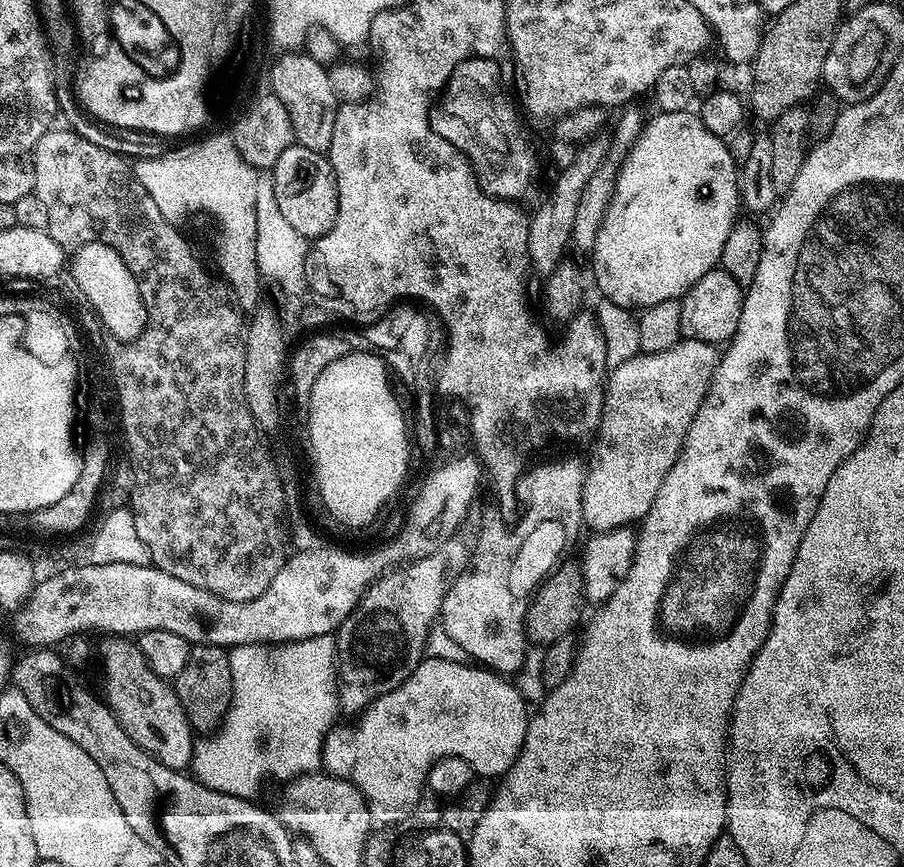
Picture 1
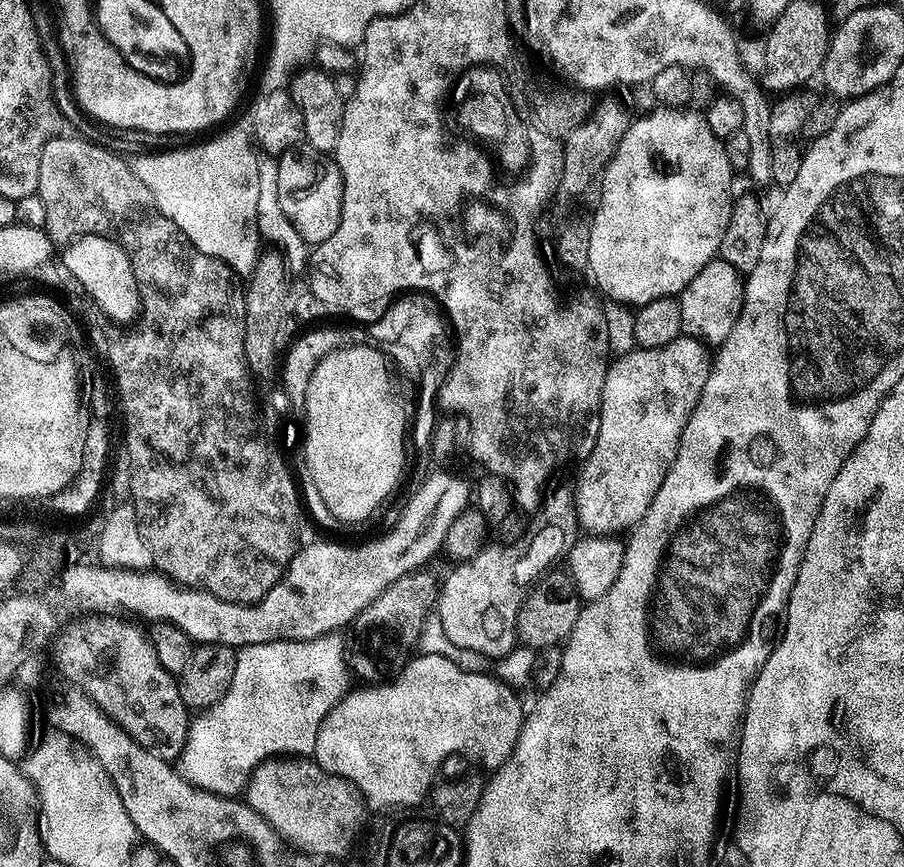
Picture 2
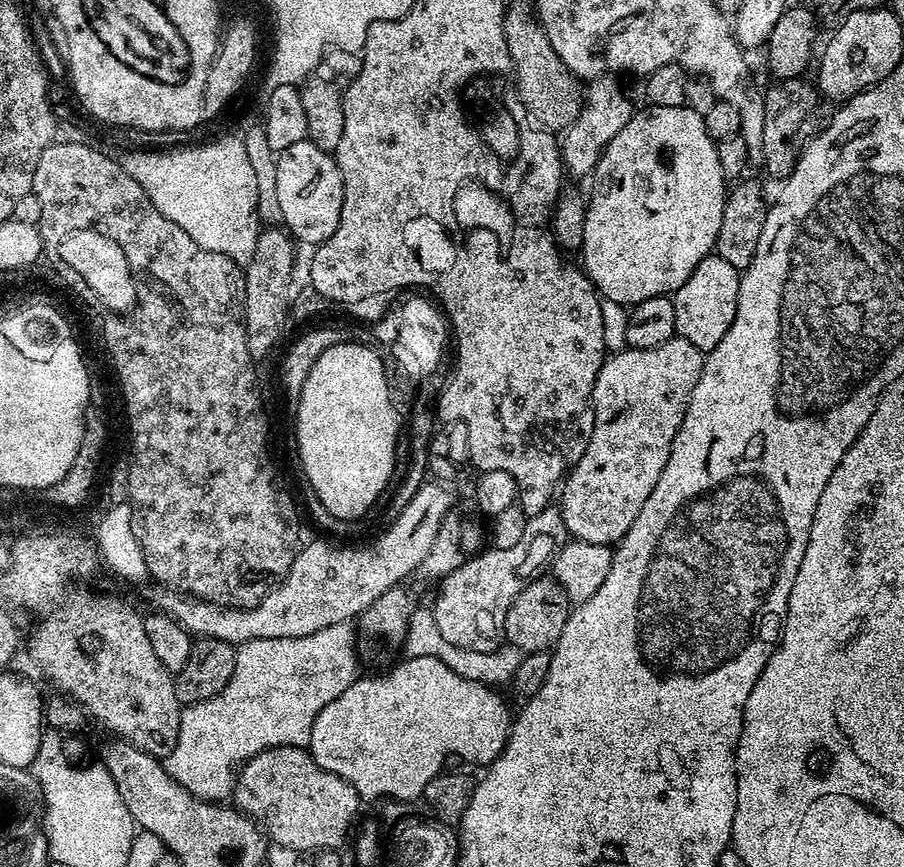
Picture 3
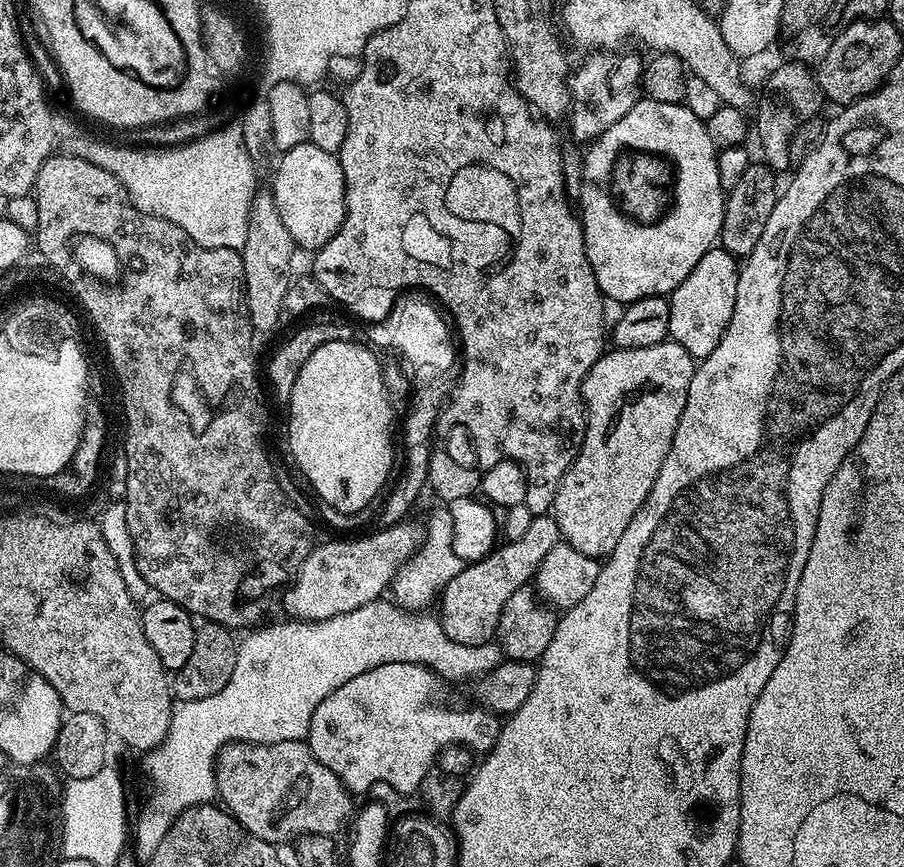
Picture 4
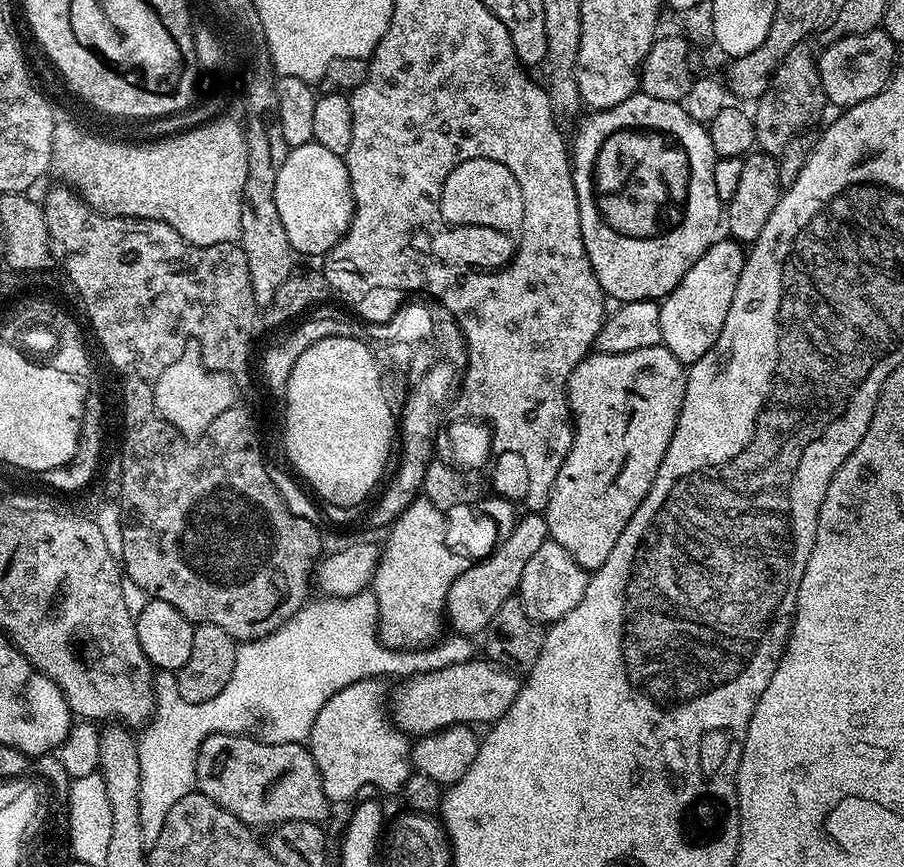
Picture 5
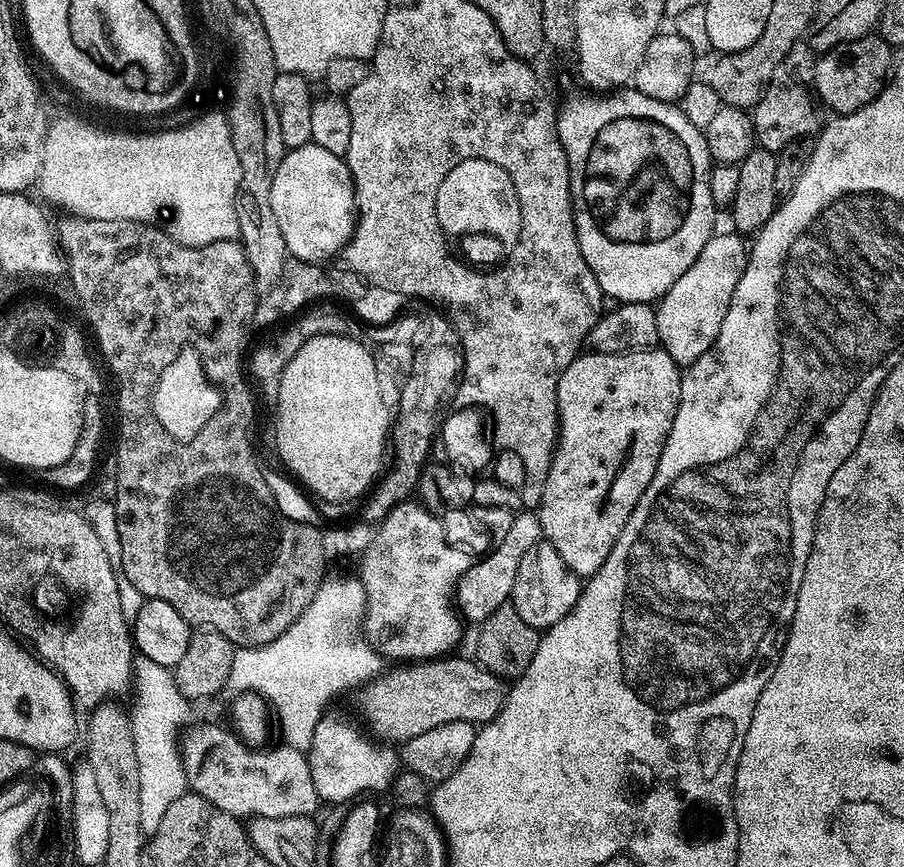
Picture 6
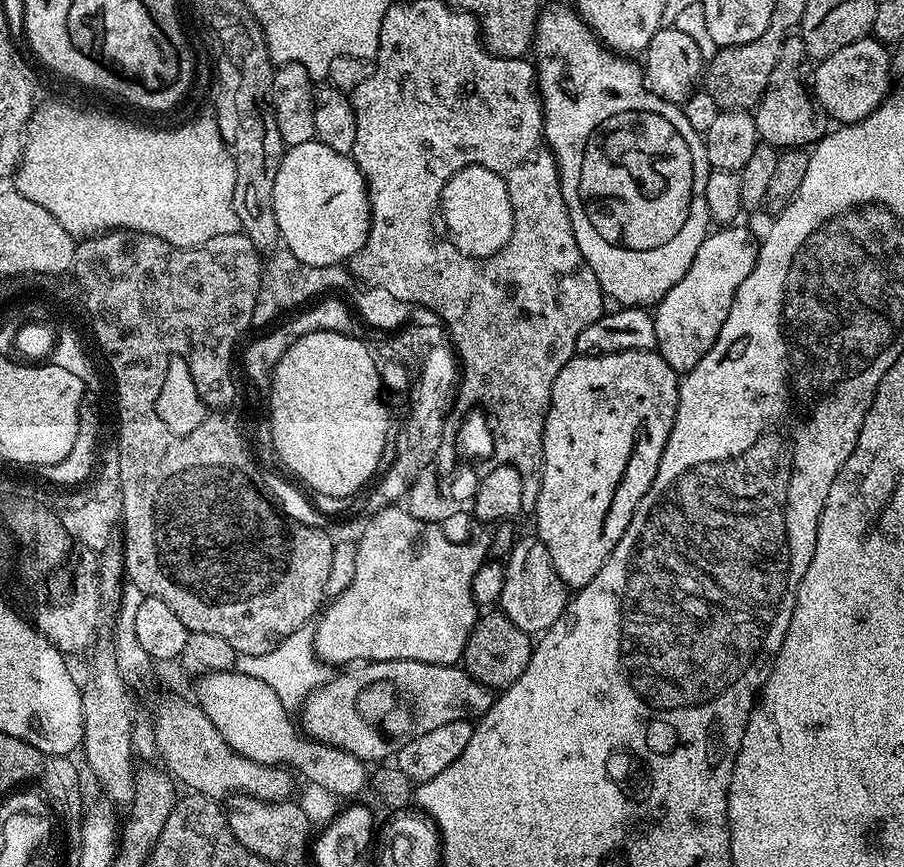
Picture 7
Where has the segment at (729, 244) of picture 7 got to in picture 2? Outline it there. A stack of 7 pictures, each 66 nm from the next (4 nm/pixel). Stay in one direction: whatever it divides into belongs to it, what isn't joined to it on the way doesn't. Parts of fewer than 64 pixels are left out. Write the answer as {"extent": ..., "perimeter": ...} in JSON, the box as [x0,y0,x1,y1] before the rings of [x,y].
{"extent":[678,258,745,346],"perimeter":[[[721,258],[702,266],[702,270],[690,278],[678,297],[682,310],[683,335],[692,336],[706,346],[724,344],[726,338],[730,338],[730,330],[734,330],[734,322],[738,322],[738,314],[742,310],[744,281],[745,277]]]}

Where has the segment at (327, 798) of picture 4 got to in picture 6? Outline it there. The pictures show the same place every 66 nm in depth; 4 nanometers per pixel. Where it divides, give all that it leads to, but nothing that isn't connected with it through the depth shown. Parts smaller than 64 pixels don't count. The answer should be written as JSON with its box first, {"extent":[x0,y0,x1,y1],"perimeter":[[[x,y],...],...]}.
{"extent":[182,724,321,818],"perimeter":[[[216,724],[192,728],[182,736],[182,761],[189,789],[237,818],[312,816],[321,798],[314,790],[314,778],[310,778],[308,757],[293,748],[279,747],[264,752],[243,742],[235,731],[227,732]]]}

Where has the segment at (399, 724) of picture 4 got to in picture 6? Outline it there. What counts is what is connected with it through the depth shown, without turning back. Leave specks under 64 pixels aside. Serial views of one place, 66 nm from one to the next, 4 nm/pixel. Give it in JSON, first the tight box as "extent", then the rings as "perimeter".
{"extent":[307,718,398,804],"perimeter":[[[322,718],[314,730],[314,742],[307,750],[310,778],[314,778],[314,790],[318,790],[321,801],[329,804],[343,804],[363,797],[363,792],[380,792],[391,785],[398,771],[398,756],[391,747],[373,742],[367,735],[363,736],[342,720]]]}

